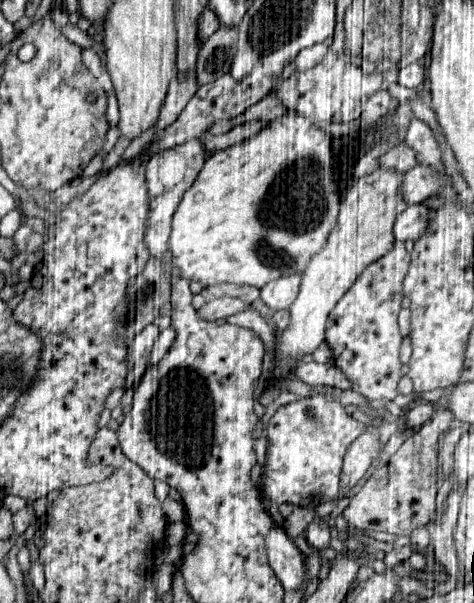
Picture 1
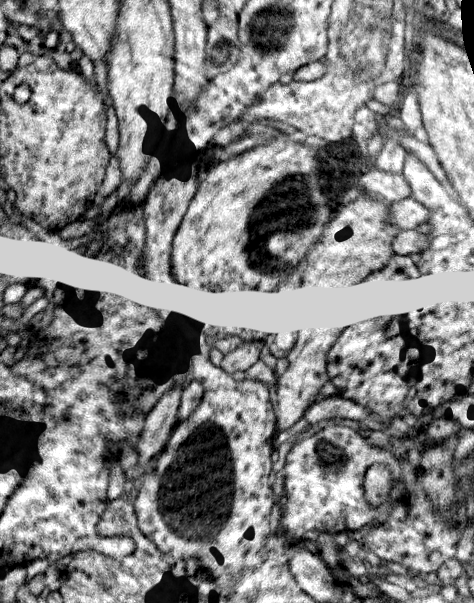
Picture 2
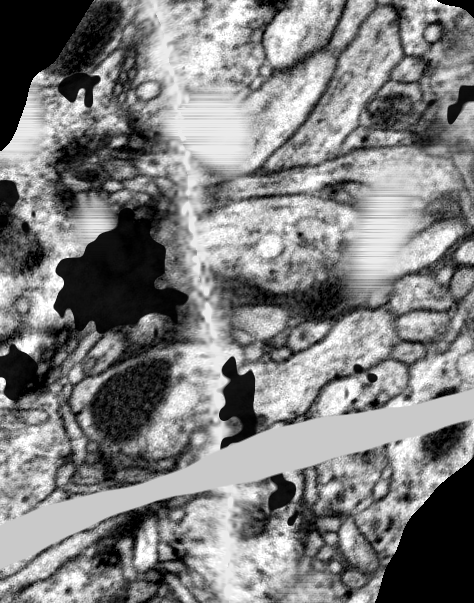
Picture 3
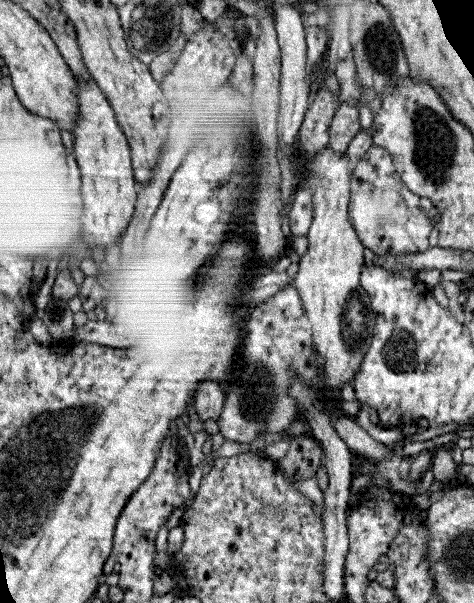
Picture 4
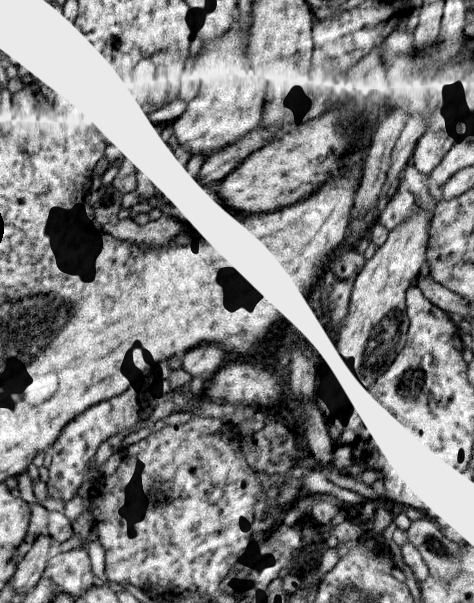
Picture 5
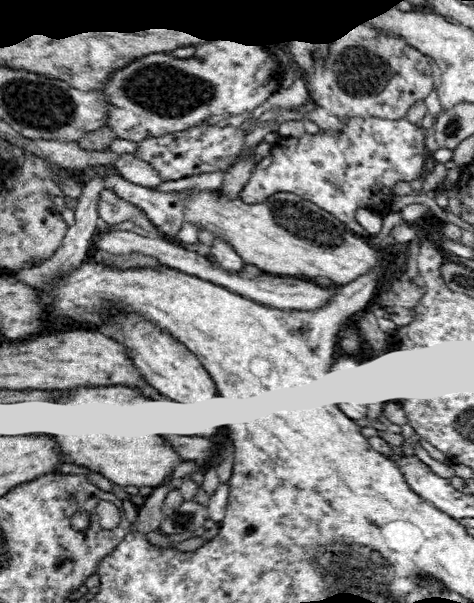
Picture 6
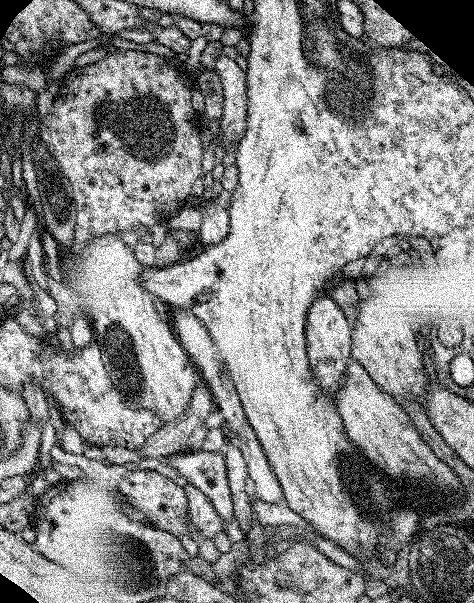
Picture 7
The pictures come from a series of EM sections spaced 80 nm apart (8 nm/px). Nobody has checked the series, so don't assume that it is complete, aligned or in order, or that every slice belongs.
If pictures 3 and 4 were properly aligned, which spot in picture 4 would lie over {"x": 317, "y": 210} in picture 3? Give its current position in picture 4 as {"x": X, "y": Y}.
{"x": 205, "y": 152}

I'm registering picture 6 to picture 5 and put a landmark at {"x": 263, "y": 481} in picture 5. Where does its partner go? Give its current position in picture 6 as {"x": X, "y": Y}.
{"x": 440, "y": 298}

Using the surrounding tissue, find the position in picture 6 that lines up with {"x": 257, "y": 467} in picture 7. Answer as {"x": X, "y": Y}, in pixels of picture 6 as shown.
{"x": 138, "y": 247}

